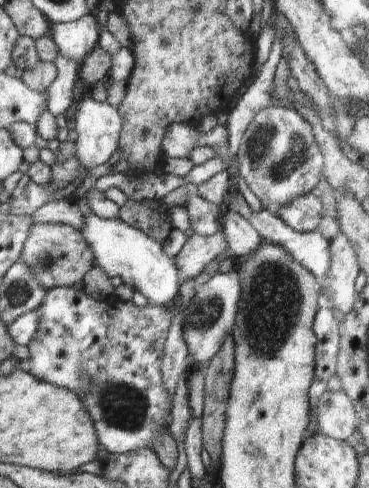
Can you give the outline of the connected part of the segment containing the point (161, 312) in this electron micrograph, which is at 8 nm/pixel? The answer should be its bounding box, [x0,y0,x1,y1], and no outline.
[27,287,182,455]

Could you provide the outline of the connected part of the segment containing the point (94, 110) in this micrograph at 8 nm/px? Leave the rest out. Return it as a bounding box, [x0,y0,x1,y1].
[72,98,123,170]

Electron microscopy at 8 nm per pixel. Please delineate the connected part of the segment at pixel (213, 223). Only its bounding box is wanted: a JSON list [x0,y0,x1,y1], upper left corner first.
[185,185,224,235]

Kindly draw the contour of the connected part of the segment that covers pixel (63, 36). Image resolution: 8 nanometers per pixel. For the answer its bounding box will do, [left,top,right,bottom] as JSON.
[49,12,99,64]

